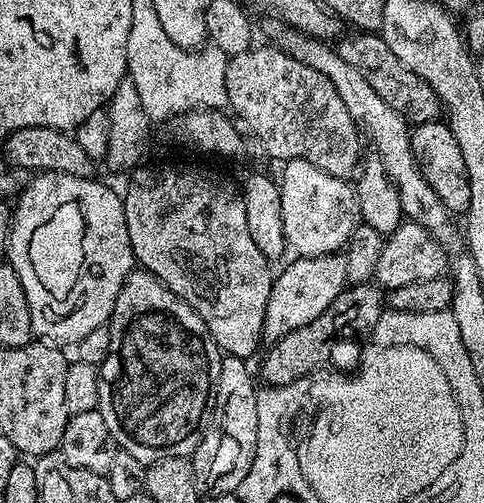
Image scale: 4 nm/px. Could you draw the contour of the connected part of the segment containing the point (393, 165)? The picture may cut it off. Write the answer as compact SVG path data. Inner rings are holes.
M270 19L266 25L266 33L274 40L271 42L282 52L329 78L336 91L340 91L340 99L344 99L348 111L361 122L365 132L367 129L371 139L378 144L377 156L385 163L386 173L398 189L403 214L409 220L424 226L444 247L450 247L454 241L450 208L440 199L440 195L436 195L436 191L432 191L428 179L422 174L422 169L410 146L411 126L408 122L396 111L392 111L392 107L388 107L388 103L384 103L384 99L376 95L376 91L372 91L368 79L364 79L364 75L360 75L360 71L356 71L352 63L344 63L344 59L333 44L319 41L317 37L310 37L309 34L302 33L278 19Z

